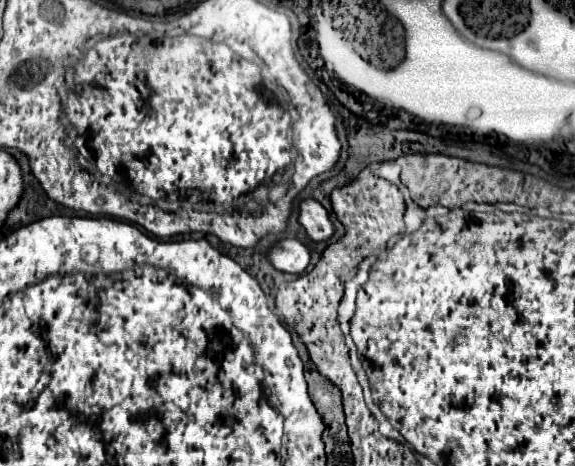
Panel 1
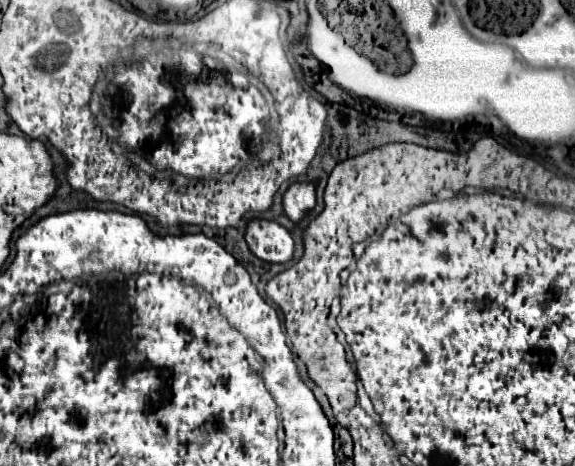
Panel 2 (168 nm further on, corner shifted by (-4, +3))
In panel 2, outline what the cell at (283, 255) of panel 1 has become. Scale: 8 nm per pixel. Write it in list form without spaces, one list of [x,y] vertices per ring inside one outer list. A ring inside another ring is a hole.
[[[251,219],[245,227],[251,253],[269,263],[287,263],[293,257],[293,239],[285,227],[267,219]]]

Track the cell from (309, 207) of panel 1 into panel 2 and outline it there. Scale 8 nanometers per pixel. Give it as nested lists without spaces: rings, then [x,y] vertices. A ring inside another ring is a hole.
[[[293,183],[283,193],[283,211],[293,223],[301,221],[301,217],[313,207],[315,207],[313,183]]]

